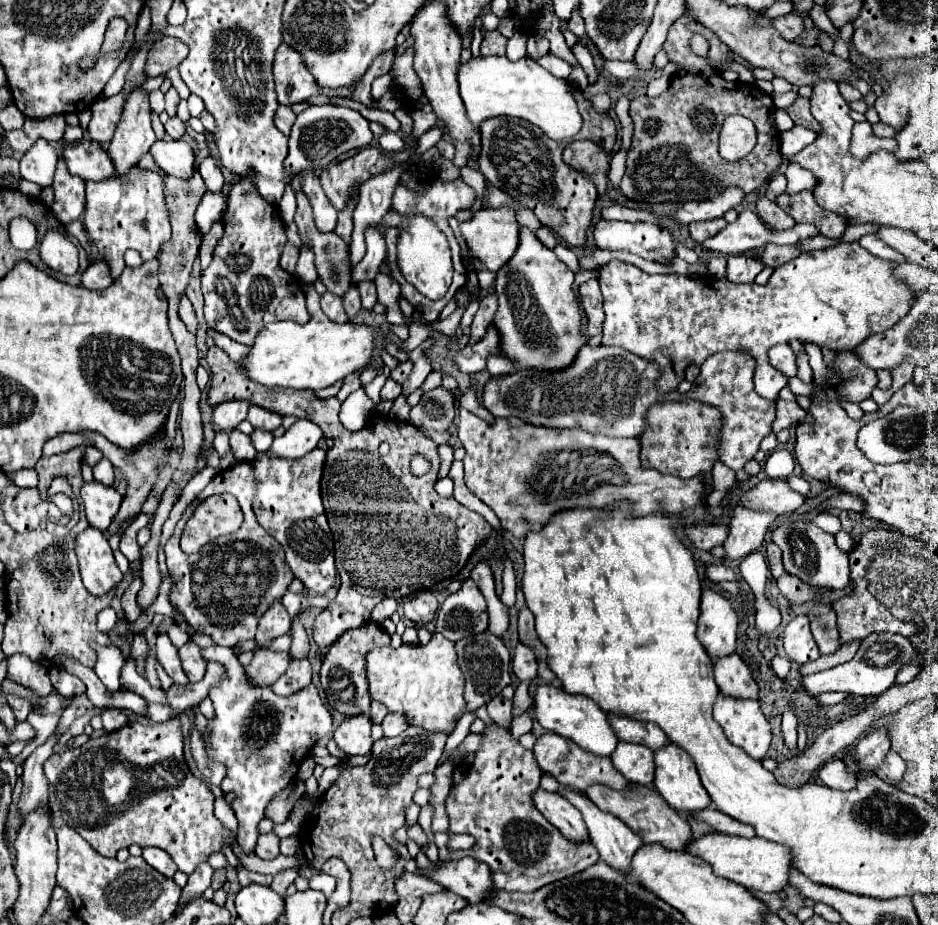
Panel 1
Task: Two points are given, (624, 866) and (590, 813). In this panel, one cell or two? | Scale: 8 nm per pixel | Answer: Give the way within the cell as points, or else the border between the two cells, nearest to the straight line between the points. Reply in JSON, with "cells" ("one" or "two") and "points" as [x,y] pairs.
{"cells":"one","points":[[619,855]]}

